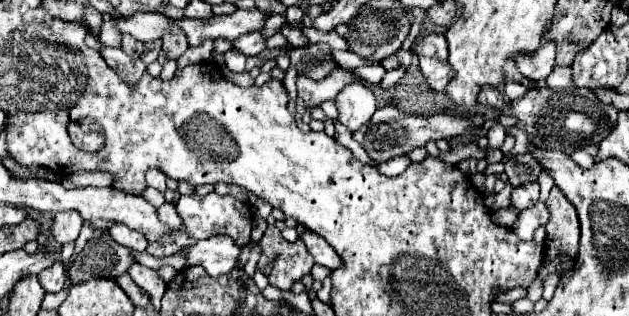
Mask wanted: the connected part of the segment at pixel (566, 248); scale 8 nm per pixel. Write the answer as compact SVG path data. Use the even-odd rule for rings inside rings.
M558 187L552 189L546 207L550 209L550 221L546 225L546 257L538 271L542 279L554 271L572 271L580 239L576 209L566 201Z

